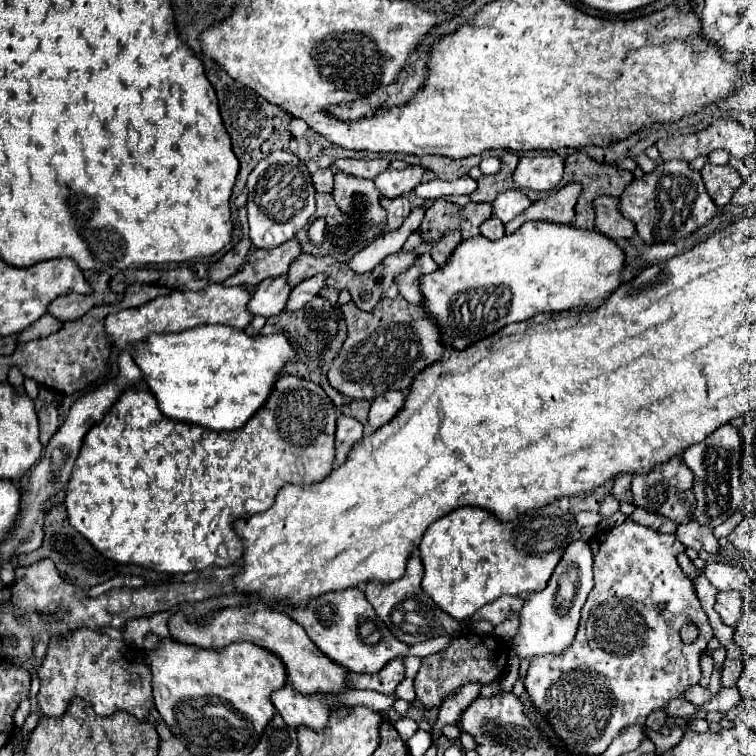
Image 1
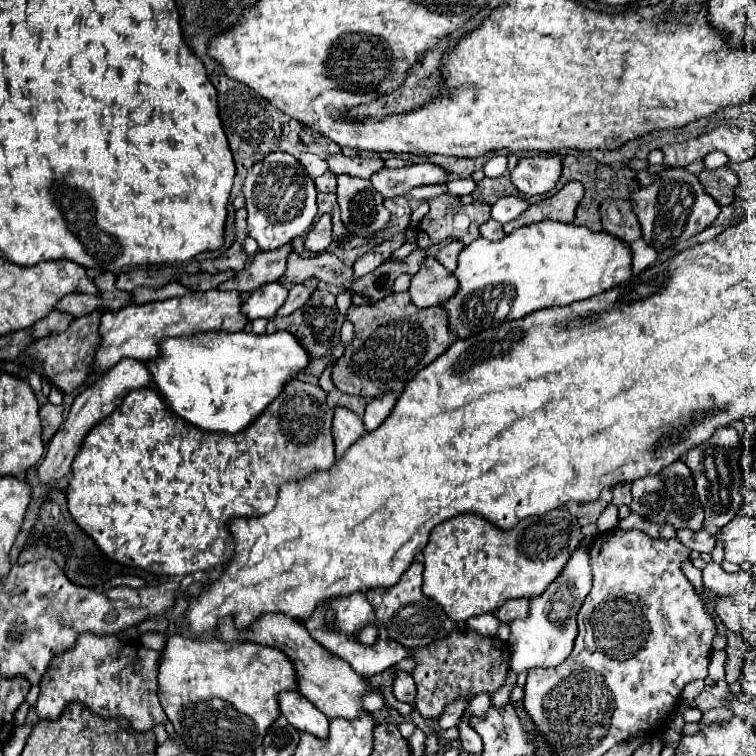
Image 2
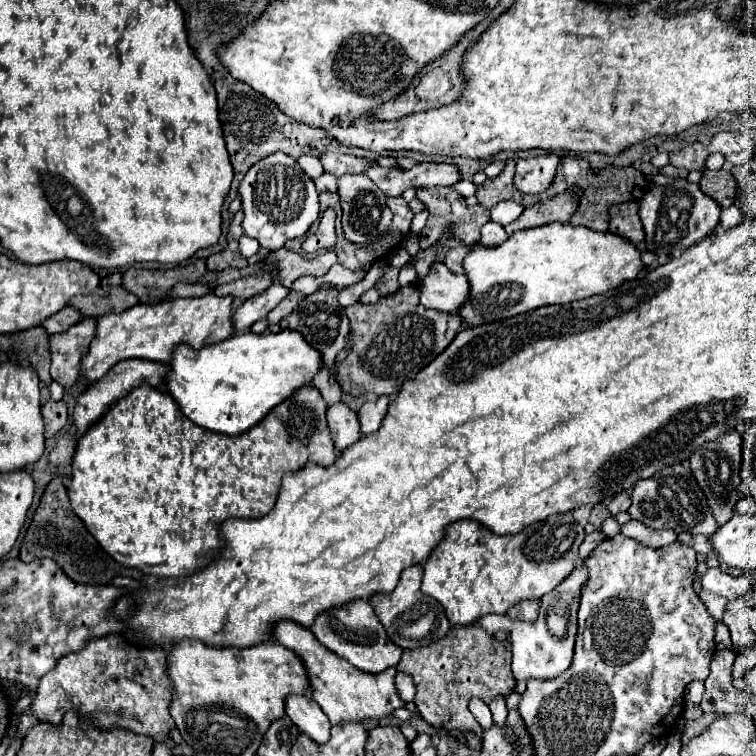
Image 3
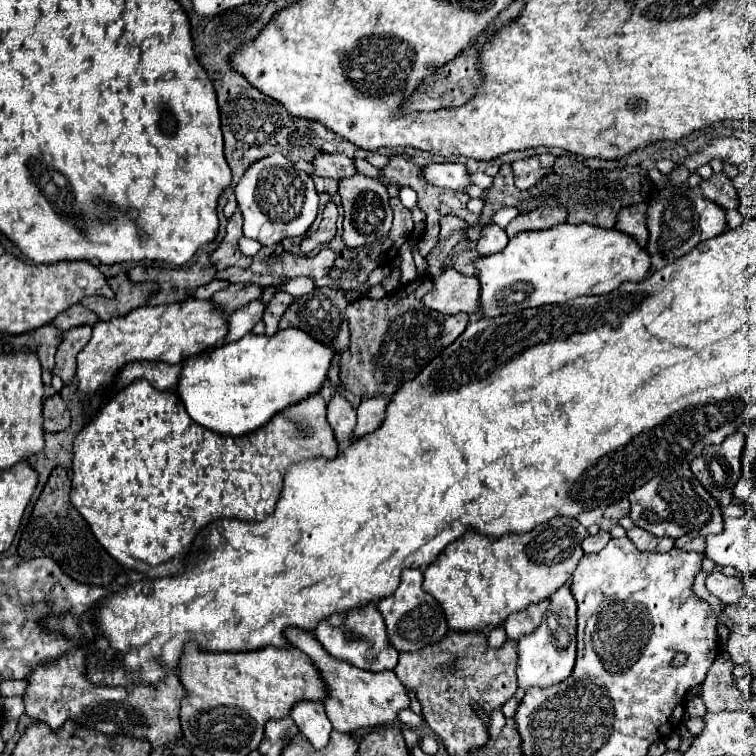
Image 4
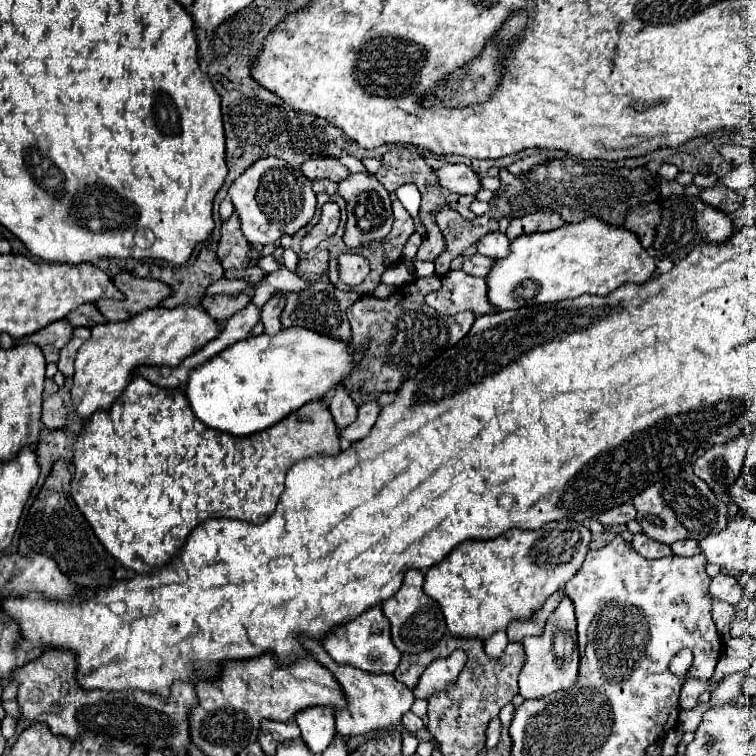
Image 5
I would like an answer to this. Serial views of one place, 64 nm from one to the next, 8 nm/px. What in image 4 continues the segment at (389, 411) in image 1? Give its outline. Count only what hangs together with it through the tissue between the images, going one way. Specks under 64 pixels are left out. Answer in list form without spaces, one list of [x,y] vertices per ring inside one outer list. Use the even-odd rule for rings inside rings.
[[[368,398],[362,402],[362,406],[358,406],[358,424],[354,428],[352,438],[362,438],[366,434],[370,434],[374,428],[378,428],[380,420],[384,418],[384,408],[386,408],[386,400],[384,398]]]

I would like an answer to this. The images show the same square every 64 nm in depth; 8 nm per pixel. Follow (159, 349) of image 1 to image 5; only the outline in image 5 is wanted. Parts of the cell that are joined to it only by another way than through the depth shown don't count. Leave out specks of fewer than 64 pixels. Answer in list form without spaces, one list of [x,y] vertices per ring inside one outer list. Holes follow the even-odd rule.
[[[302,326],[282,328],[274,336],[248,336],[192,370],[186,396],[196,418],[206,426],[234,436],[250,436],[278,424],[304,404],[322,400],[352,374],[354,364],[366,356],[366,348],[368,342],[352,346]]]

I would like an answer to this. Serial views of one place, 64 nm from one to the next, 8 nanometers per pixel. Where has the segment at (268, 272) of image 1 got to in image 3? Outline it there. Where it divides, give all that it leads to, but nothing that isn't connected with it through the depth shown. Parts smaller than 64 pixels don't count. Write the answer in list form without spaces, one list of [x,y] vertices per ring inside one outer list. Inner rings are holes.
[[[264,274],[264,276],[248,276],[230,284],[218,284],[214,294],[216,296],[232,296],[234,304],[242,304],[244,300],[264,292],[268,286],[272,284],[272,276]]]

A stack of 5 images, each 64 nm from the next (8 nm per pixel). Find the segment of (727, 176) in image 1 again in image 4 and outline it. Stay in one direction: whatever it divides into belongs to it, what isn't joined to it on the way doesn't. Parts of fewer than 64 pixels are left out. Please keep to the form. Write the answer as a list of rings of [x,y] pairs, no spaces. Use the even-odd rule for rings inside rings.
[[[722,172],[712,174],[708,180],[704,180],[700,190],[708,200],[712,200],[714,204],[718,204],[724,210],[740,206],[740,198],[738,198],[736,188],[732,186],[732,180]]]

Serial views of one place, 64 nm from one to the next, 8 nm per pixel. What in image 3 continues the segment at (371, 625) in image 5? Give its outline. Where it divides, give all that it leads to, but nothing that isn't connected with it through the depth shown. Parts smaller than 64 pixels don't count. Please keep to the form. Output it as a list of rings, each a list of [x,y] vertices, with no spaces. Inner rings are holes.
[[[354,600],[352,604],[346,604],[344,608],[332,608],[316,618],[316,622],[310,628],[318,642],[326,646],[330,652],[338,654],[340,658],[348,660],[354,668],[370,674],[378,674],[390,666],[396,666],[400,662],[402,650],[388,640],[372,604],[368,600]]]

